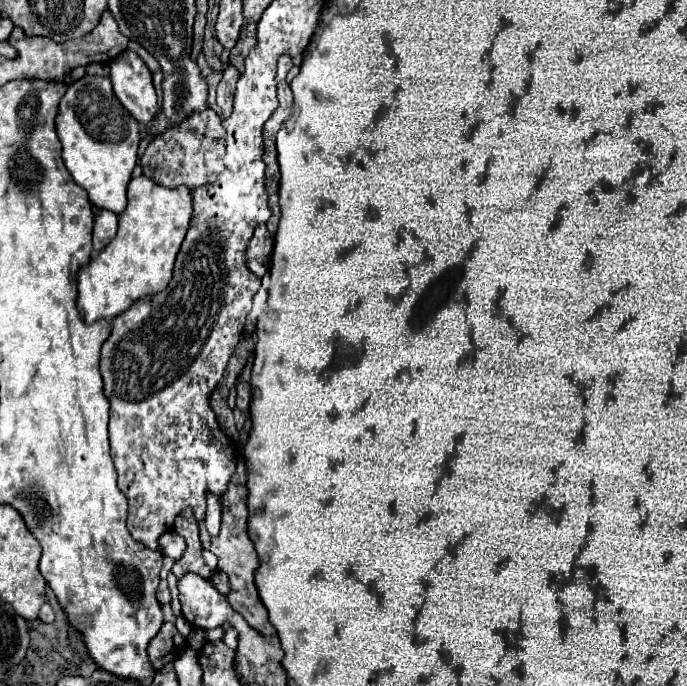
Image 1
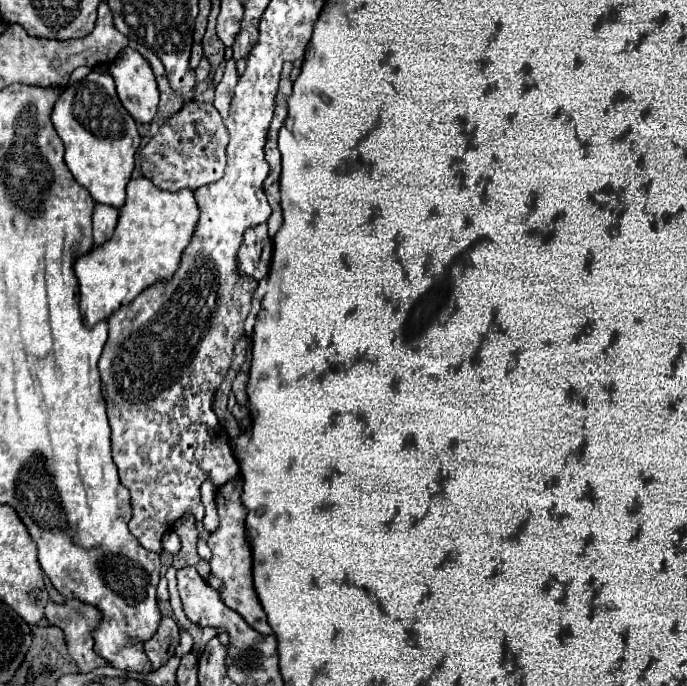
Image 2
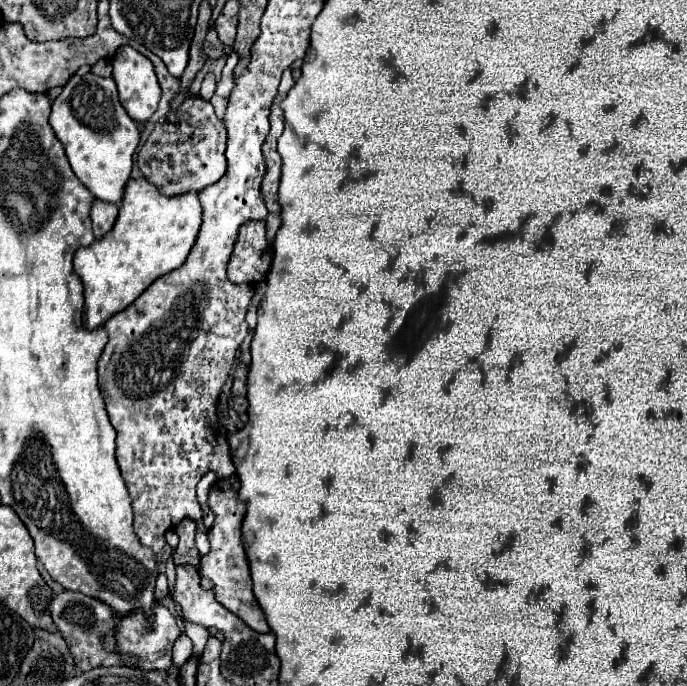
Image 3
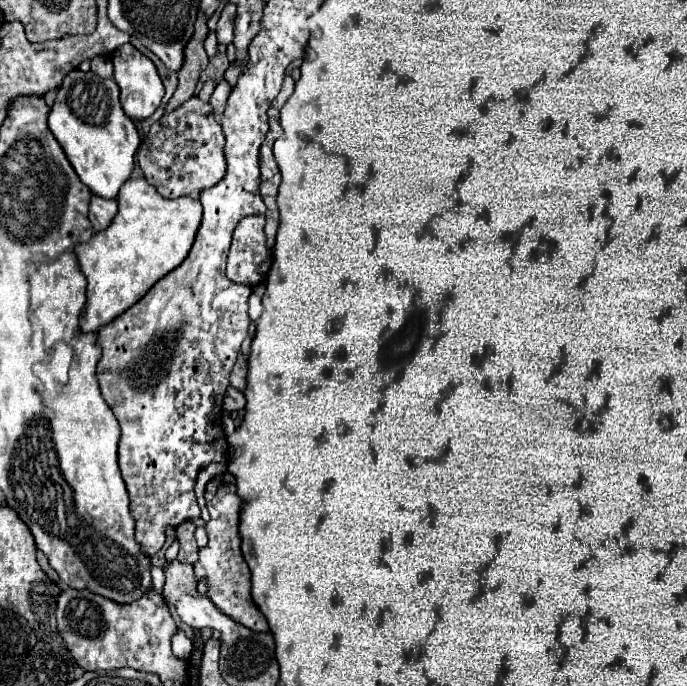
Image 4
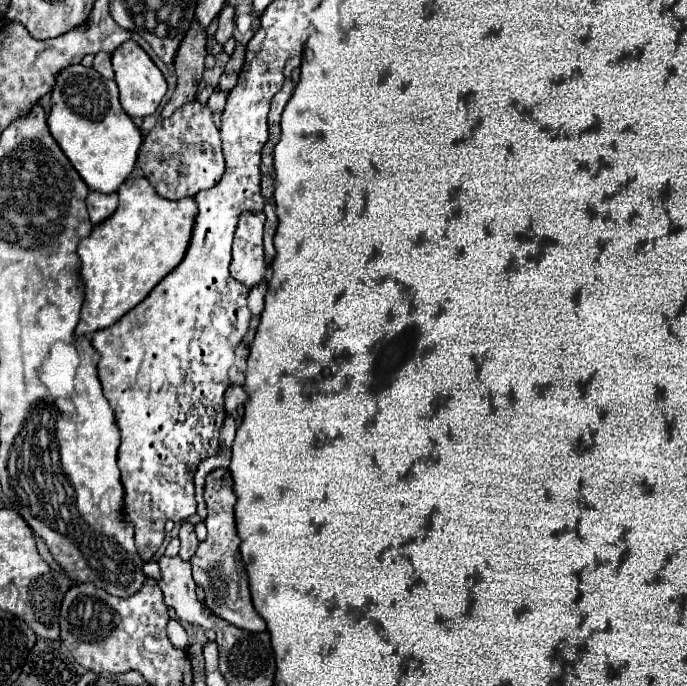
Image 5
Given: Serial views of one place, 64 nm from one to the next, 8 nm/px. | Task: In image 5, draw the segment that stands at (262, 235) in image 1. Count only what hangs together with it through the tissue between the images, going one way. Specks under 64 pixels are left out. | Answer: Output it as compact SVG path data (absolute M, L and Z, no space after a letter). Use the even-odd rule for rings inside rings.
M242 212L234 234L230 276L248 288L260 284L266 274L262 256L262 226L264 212Z

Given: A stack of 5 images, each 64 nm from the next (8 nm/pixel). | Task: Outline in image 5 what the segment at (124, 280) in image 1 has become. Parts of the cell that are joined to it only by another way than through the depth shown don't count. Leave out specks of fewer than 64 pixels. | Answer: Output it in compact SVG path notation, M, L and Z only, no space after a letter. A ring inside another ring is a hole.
M128 178L118 188L120 202L116 212L104 220L104 224L94 226L88 238L80 242L80 280L84 284L84 304L80 312L80 322L76 326L76 336L88 336L96 330L108 328L116 324L124 314L128 314L134 306L138 306L152 288L180 264L184 252L190 242L190 232L196 216L194 198L182 198L178 202L160 198L146 178Z

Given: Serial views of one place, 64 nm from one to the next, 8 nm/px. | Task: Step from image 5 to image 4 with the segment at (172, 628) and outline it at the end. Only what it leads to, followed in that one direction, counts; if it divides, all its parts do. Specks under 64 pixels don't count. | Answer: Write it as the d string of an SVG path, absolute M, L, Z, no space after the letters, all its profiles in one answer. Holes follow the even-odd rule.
M180 628L176 630L176 636L172 636L171 641L172 651L175 656L180 656L180 658L188 658L190 656L194 644L192 644L192 640Z

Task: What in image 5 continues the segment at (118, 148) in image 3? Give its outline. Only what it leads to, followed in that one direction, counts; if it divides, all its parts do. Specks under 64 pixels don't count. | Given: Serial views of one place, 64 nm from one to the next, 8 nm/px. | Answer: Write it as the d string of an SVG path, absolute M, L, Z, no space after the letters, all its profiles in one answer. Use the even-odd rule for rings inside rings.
M82 64L68 66L56 74L48 128L82 180L92 190L104 194L116 192L118 186L128 178L142 144L140 130L118 102L116 82L106 80L94 68L86 68Z

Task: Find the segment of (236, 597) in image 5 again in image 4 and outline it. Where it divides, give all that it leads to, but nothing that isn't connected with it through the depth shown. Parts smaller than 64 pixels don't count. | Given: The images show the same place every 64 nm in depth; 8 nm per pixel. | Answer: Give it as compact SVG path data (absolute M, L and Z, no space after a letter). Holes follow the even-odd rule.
M222 472L214 476L206 486L206 506L210 512L210 520L206 522L208 532L208 544L200 548L200 558L194 564L194 576L196 580L208 582L208 598L214 602L214 606L224 612L234 622L254 630L254 632L266 632L268 624L262 612L256 608L250 596L250 570L242 558L240 552L240 534L238 534L238 512L242 508L242 500L236 494L236 482L230 472Z

